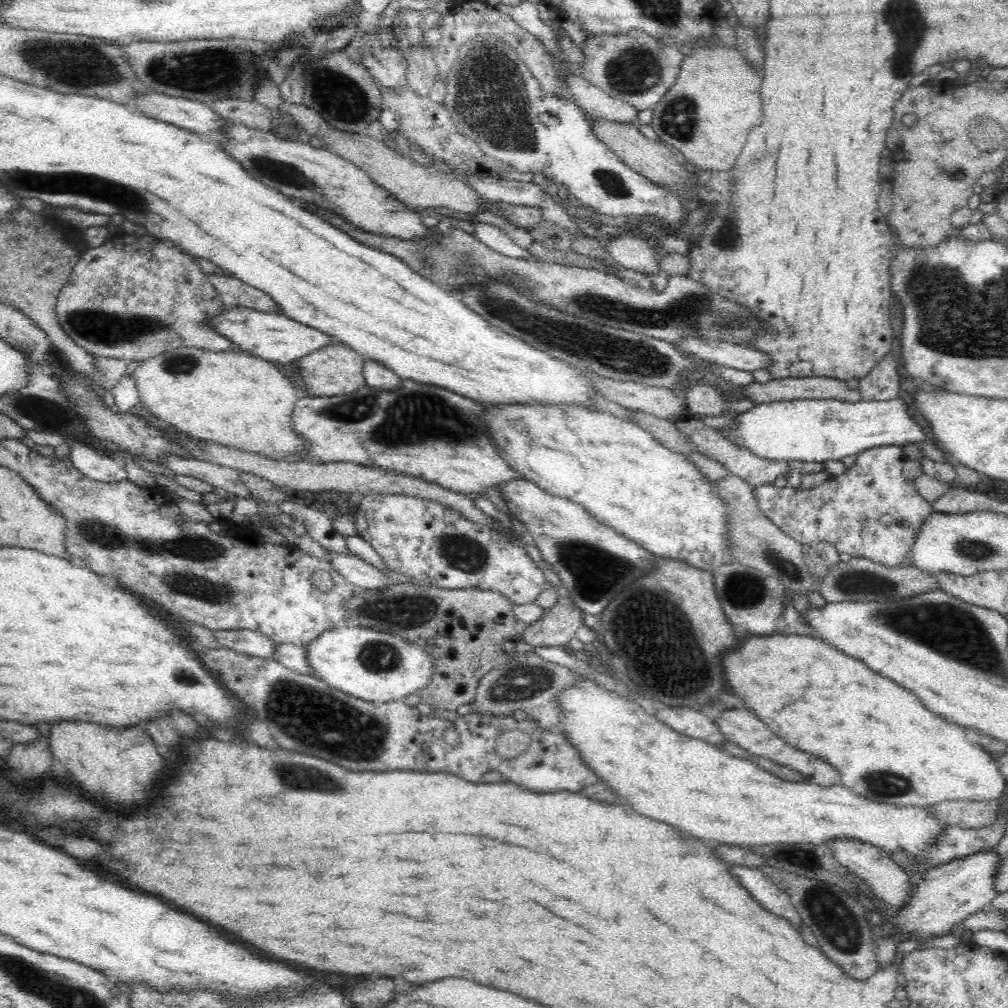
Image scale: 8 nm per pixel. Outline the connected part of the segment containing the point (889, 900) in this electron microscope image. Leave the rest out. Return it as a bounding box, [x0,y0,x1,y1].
[830,840,914,911]

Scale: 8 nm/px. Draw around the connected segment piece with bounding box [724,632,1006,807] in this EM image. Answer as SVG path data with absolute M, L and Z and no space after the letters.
M776 632L772 636L766 636L766 638L750 638L740 648L736 648L732 652L726 652L724 670L726 670L726 680L728 680L730 688L734 690L734 694L738 694L744 702L748 702L746 706L762 722L766 722L772 732L776 732L788 744L792 744L792 746L796 746L796 748L800 748L804 752L816 754L822 760L826 760L832 766L836 766L836 770L842 774L844 786L848 786L856 794L868 796L868 798L882 803L890 802L894 805L928 807L947 800L987 801L1000 799L1006 788L1006 778L1004 778L998 768L997 754L987 742L979 745L970 743L970 741L966 740L966 730L962 726L956 726L956 724L952 724L948 720L942 720L940 716L936 716L936 713L932 714L931 710L922 706L922 702L920 702L919 698L916 698L916 694L908 692L904 686L898 686L896 682L892 682L892 679L882 676L880 673L875 673L866 666L864 661L836 649L836 647L826 643L824 639L804 634L784 635L780 632Z

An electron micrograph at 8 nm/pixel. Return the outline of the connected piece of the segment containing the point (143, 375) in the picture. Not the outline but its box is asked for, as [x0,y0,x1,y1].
[131,347,310,461]

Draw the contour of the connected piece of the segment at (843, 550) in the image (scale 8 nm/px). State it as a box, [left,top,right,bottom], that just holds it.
[753,446,933,566]

